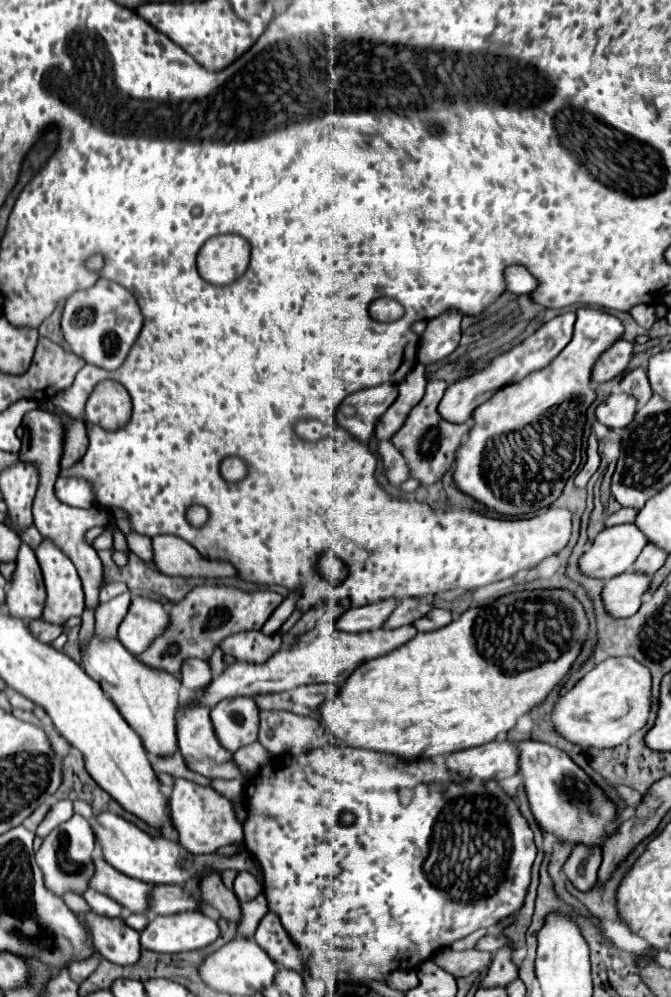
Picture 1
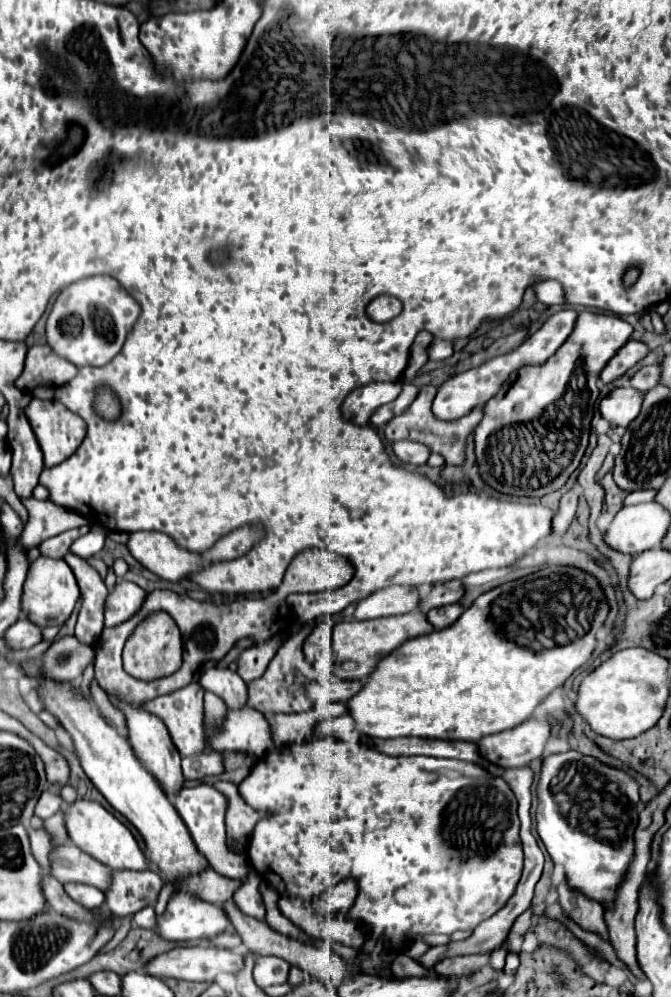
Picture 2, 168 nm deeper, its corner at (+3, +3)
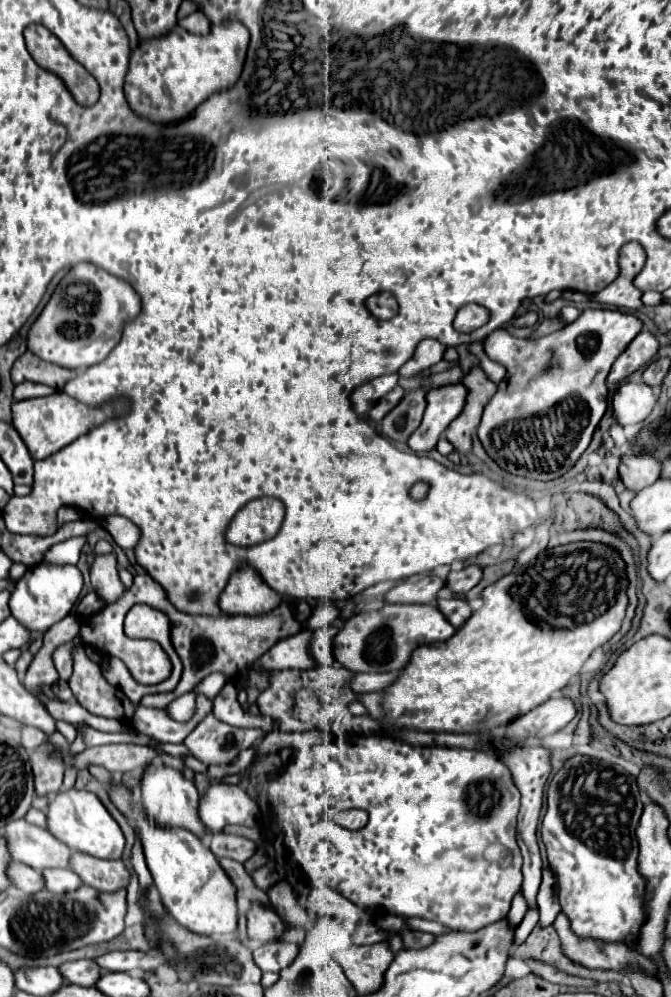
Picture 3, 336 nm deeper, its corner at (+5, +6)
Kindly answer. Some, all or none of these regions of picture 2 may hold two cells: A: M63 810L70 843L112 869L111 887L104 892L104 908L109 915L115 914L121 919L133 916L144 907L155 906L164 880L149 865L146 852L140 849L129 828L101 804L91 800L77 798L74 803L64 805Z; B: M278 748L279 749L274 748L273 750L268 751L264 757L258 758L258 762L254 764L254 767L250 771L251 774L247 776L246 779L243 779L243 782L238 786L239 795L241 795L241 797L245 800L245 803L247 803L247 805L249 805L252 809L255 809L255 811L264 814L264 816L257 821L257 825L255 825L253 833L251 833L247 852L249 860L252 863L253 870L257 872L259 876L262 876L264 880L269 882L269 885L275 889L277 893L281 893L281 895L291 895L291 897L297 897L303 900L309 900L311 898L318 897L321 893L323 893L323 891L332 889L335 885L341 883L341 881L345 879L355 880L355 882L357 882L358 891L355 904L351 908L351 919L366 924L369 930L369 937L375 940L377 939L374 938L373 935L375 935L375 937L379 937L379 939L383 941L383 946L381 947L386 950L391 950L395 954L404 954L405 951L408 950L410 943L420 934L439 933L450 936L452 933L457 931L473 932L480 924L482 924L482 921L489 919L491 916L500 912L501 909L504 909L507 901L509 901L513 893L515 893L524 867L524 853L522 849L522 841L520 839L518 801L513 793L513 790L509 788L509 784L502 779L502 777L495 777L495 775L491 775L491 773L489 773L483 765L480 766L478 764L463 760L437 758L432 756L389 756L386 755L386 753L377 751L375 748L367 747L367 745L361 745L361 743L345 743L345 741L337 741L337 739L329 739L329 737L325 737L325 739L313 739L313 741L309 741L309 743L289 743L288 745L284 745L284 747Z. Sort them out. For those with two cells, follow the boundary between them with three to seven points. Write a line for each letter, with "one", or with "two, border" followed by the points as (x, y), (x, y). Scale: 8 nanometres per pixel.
A: two, border (150, 866), (140, 870), (112, 870)
B: one

